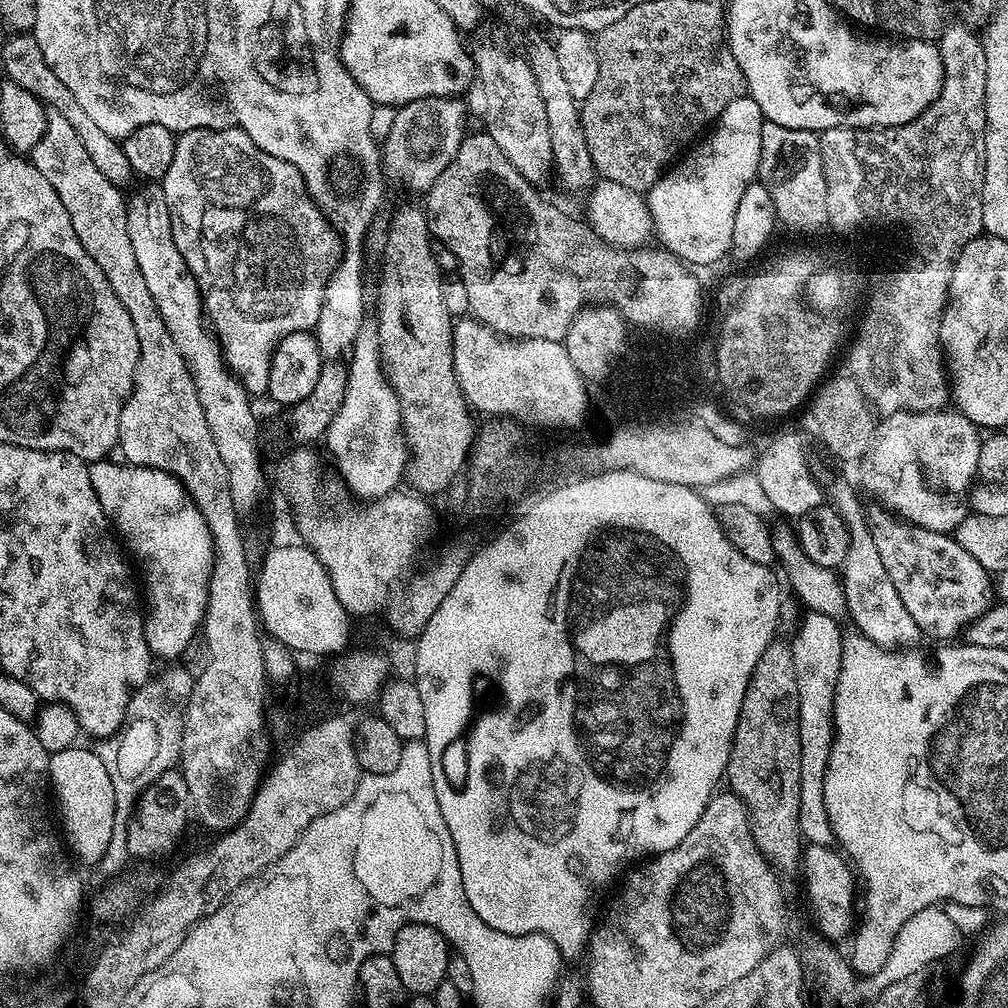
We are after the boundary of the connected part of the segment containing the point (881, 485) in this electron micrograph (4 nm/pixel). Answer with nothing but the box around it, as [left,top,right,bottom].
[859,410,982,534]

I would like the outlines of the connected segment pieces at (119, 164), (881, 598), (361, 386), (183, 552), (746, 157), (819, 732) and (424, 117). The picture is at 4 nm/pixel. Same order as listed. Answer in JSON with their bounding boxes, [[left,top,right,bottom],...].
[[2,33,133,186],[830,480,922,650],[323,334,408,502],[88,460,216,661],[646,95,764,265],[789,611,844,847],[382,96,466,193]]

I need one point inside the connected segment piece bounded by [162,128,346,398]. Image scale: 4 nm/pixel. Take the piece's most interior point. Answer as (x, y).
(262, 252)

